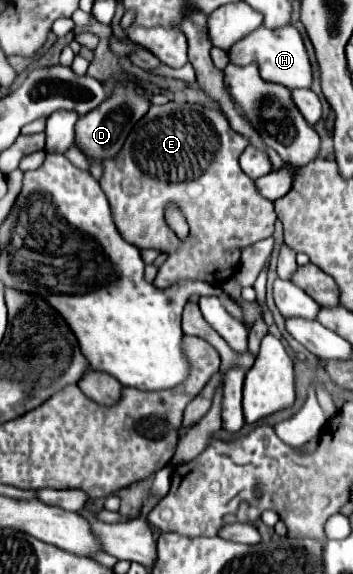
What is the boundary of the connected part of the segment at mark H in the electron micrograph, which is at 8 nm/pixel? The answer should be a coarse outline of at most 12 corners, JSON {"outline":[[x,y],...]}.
{"outline":[[264,25],[228,51],[266,81],[310,89],[314,75],[294,25]]}

